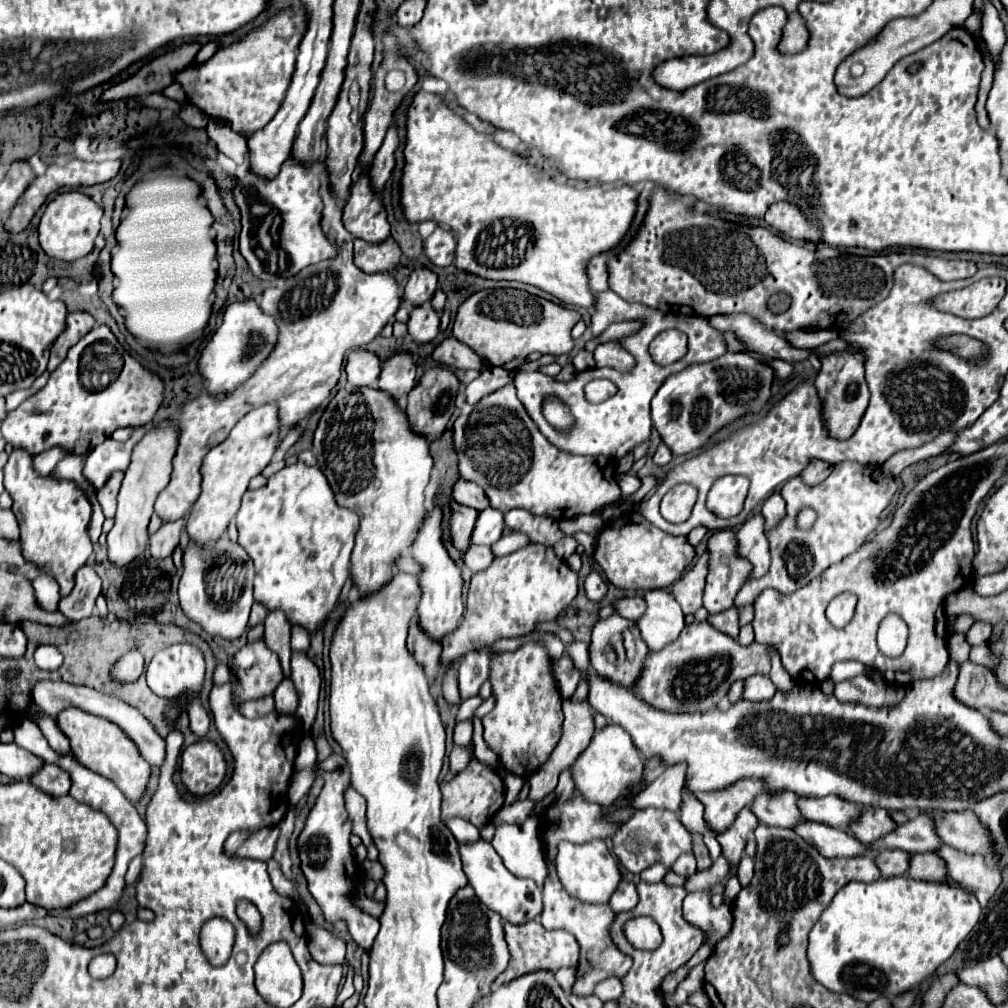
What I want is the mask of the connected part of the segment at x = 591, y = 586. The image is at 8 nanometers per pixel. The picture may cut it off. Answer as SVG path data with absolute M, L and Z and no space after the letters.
M591 570L591 574L585 578L585 596L589 600L599 602L599 600L605 598L605 594L607 594L605 580L601 578L601 574L597 570Z

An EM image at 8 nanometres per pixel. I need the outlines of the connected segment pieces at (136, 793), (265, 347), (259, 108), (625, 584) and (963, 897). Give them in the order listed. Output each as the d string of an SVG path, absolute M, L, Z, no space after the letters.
M77 708L63 710L57 716L57 724L71 740L71 752L83 766L109 778L131 802L139 802L143 798L151 778L151 764L141 756L139 748L135 746L135 742L131 742L125 730L121 730L109 720L103 720L95 714L87 714Z
M257 300L227 304L223 312L223 324L209 338L199 358L199 372L203 376L207 392L215 396L231 394L235 386L241 386L241 382L251 378L251 374L255 374L255 370L265 362L267 354L271 354L271 350L275 348L277 338L279 328L275 326L275 318L263 314Z
M303 6L283 8L277 14L273 14L267 22L263 22L261 26L249 30L241 40L233 42L227 48L217 50L207 62L191 64L179 74L175 74L175 82L183 86L187 100L193 106L197 106L203 114L207 114L211 120L221 120L229 124L233 132L241 136L251 136L253 132L261 130L281 108L281 102L285 98L285 92L295 72L297 48L299 48L299 42L305 30L307 30L307 10Z
M631 510L621 518L609 522L597 538L595 560L599 562L607 580L623 590L653 590L671 586L693 560L695 548L685 536L671 536L641 516L641 512Z
M909 876L877 880L873 884L851 882L835 894L809 934L807 958L811 962L811 972L825 988L847 992L863 1002L873 1002L881 996L899 996L919 986L947 958L951 958L961 940L965 940L979 922L979 916L981 906L977 898L953 884L921 882Z

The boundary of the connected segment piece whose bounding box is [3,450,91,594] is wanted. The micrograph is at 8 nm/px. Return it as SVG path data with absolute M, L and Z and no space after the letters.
M13 450L3 472L5 490L13 498L11 510L21 528L23 556L27 562L41 566L43 572L51 572L61 586L61 594L69 594L77 568L81 568L91 556L91 540L87 534L91 504L87 496L73 480L37 474L33 468L33 456L25 450Z

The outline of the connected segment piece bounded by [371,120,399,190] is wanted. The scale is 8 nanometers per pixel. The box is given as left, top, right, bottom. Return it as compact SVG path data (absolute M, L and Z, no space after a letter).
M395 120L391 122L387 136L379 148L379 152L375 154L373 160L373 170L371 170L371 184L375 190L381 190L385 186L385 182L391 176L391 170L395 166L395 150L399 146L399 136L397 136L397 128L395 128Z

